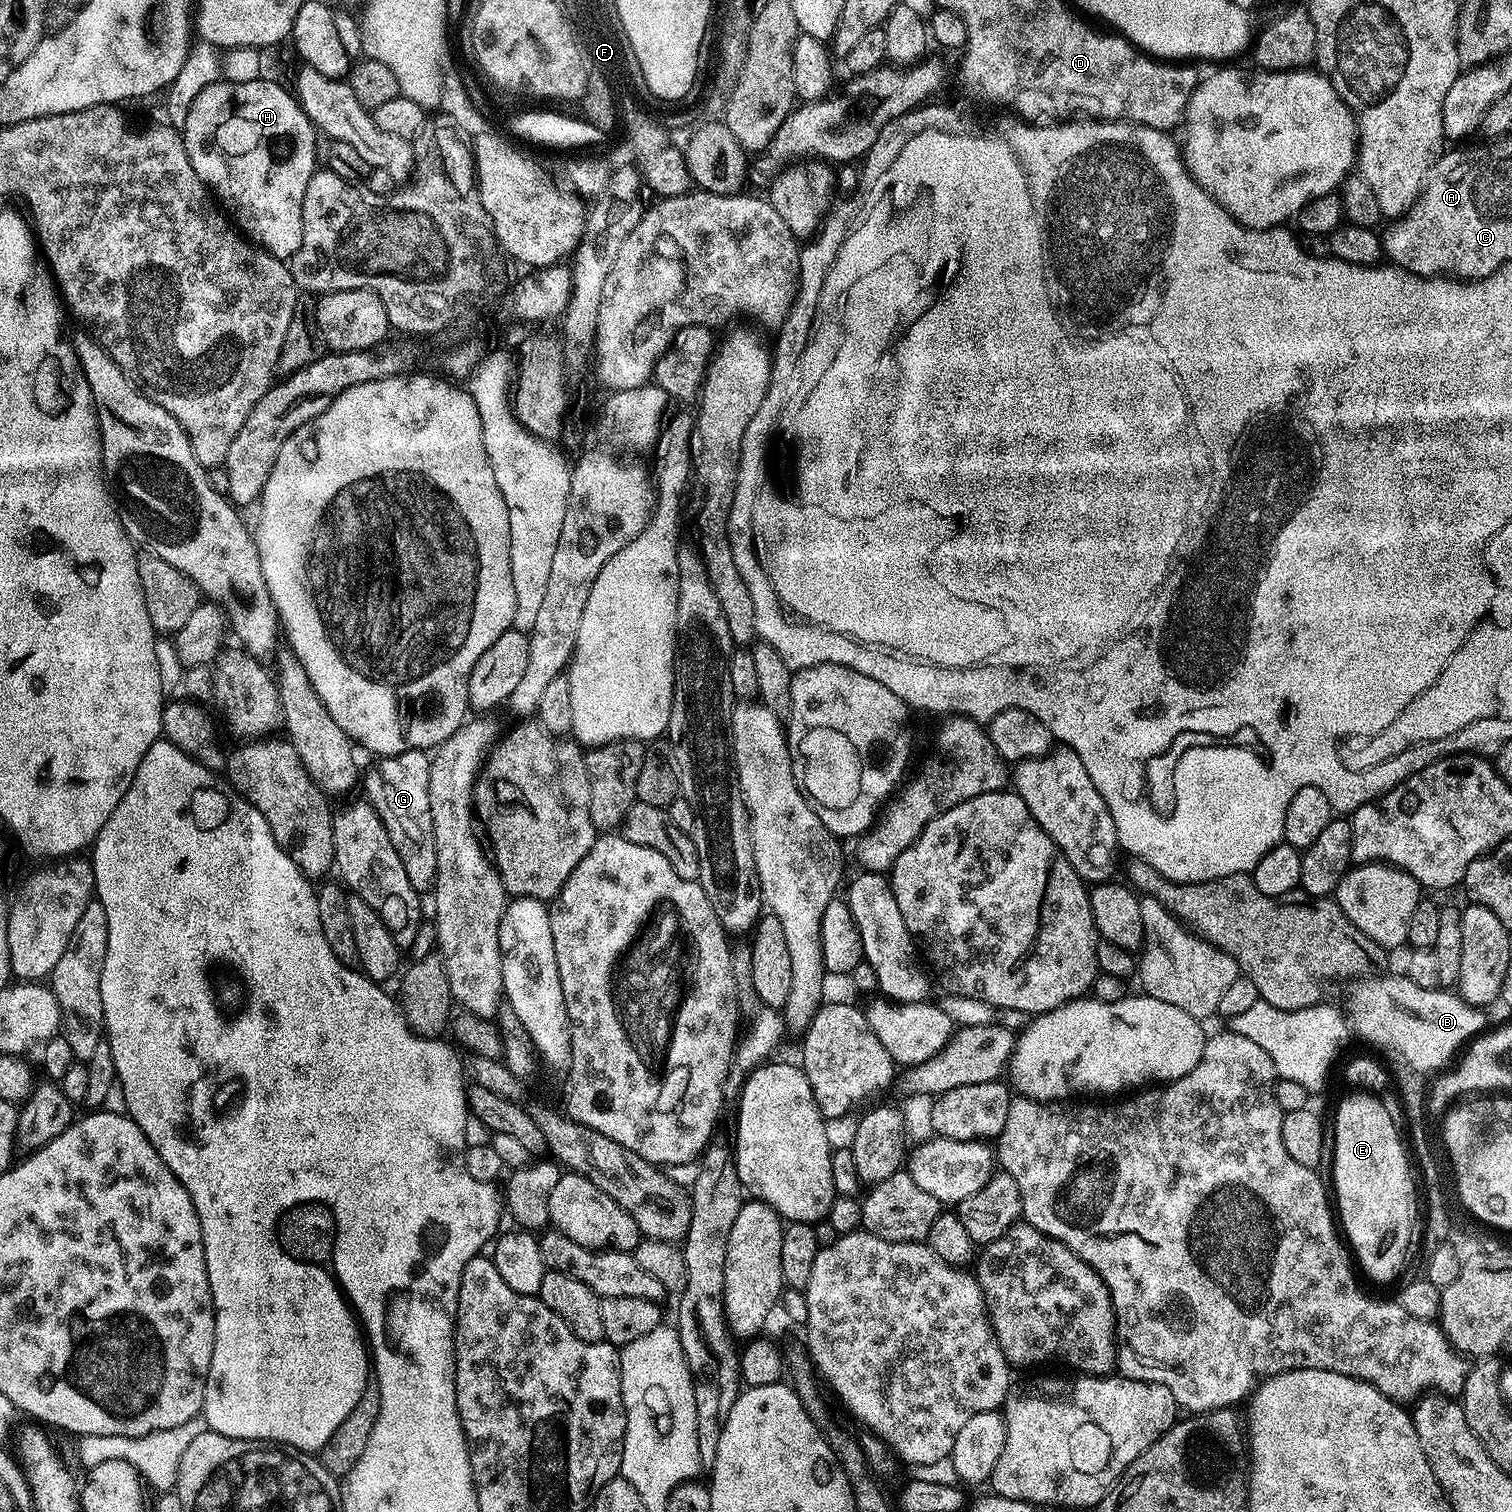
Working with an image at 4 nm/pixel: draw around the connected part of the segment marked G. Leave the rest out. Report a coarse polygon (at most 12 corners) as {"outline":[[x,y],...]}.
{"outline":[[429,753],[385,756],[362,776],[418,893],[436,887]]}

